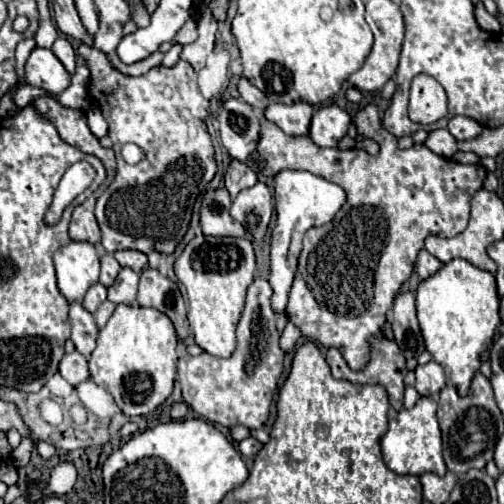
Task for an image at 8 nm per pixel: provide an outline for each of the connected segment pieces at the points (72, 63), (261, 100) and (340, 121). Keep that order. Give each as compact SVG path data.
M58 37L51 50L64 67L67 67L67 71L73 75L77 66L77 56L72 44L66 38Z
M241 77L237 89L239 89L239 93L241 93L241 99L245 99L249 105L253 105L253 107L257 107L257 109L265 109L265 107L269 105L269 101L267 101L267 97L263 95L263 91L259 91L249 79Z
M337 105L321 107L315 111L311 119L309 137L319 147L335 147L347 133L349 123L351 123L351 117L341 107Z

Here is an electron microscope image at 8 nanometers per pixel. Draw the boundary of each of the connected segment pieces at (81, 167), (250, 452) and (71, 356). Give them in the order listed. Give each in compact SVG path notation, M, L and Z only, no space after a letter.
M79 161L79 163L71 165L71 167L65 171L65 175L63 175L63 179L61 179L61 183L59 183L59 187L57 187L57 191L55 191L53 203L51 203L51 207L49 207L47 215L45 215L47 223L55 223L55 221L61 217L63 209L65 209L81 191L85 191L85 189L89 187L89 183L93 181L93 177L95 177L95 169L93 169L89 163Z
M247 437L247 439L243 439L243 441L239 443L239 451L241 451L245 457L253 457L255 451L259 451L259 447L261 447L261 443L255 441L253 437Z
M77 349L71 351L71 353L65 353L61 363L59 363L59 373L75 387L77 383L81 383L89 377L87 359Z

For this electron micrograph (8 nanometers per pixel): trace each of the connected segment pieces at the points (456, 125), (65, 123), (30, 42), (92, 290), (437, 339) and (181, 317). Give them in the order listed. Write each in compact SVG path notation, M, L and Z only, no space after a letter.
M455 115L449 125L447 125L449 133L457 139L457 141L465 141L465 139L475 139L483 133L483 127L479 123L475 123L473 119L467 119L463 115Z
M37 97L33 99L31 105L43 115L43 119L53 121L55 129L59 131L65 143L77 147L83 153L97 155L97 159L101 159L107 171L107 179L105 179L105 187L107 187L115 177L115 155L113 155L113 149L105 149L99 145L99 139L91 133L87 125L85 113L79 109L65 107L53 97Z
M29 37L29 39L23 39L17 47L17 63L19 63L19 81L23 81L23 63L27 61L27 55L31 53L31 49L35 47L35 39Z
M97 281L97 283L93 283L93 285L87 289L85 299L83 299L83 307L85 307L87 311L95 313L95 309L105 301L105 297L107 297L107 289Z
M453 259L441 265L441 269L435 275L423 279L417 287L415 297L417 297L417 319L421 325L421 333L423 333L427 351L445 369L445 375L457 387L459 395L467 395L471 377L479 371L479 361L487 353L489 345L493 343L493 337L501 323L495 277L489 271L483 271L465 259Z
M145 267L141 271L139 281L139 293L137 303L141 307L153 307L165 313L173 325L179 337L187 337L189 323L187 323L187 309L183 303L183 297L177 289L177 283L173 283L169 277L161 275L157 269Z

